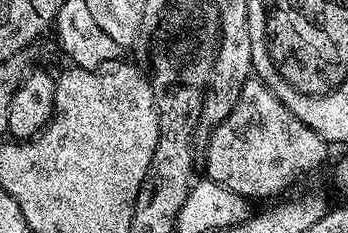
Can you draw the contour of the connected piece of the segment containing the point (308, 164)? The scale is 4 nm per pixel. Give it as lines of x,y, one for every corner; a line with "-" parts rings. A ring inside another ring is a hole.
257,78
244,82
236,106
226,118
213,125
211,132
214,133
206,144
205,175
247,198
282,192
301,176
316,171
326,160
328,141
300,122
267,84

